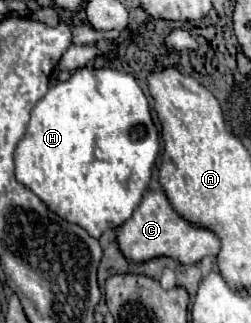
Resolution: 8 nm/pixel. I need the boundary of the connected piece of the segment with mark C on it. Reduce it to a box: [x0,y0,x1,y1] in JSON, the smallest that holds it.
[118,190,220,264]

